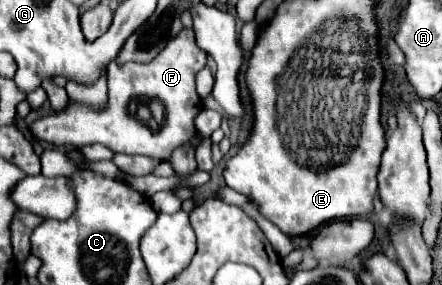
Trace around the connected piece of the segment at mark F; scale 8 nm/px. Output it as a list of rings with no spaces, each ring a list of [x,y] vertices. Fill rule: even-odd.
[[[182,28],[176,38],[166,44],[166,48],[148,64],[124,64],[118,66],[112,62],[108,68],[108,108],[104,112],[94,112],[90,108],[82,108],[82,104],[70,102],[70,108],[66,112],[42,116],[34,120],[28,128],[28,132],[36,140],[44,140],[56,146],[67,144],[70,146],[82,146],[92,144],[106,144],[114,152],[122,154],[142,154],[152,156],[160,162],[168,160],[172,150],[180,144],[188,142],[194,134],[194,116],[200,112],[200,98],[196,94],[194,78],[196,74],[206,66],[206,52],[198,48],[194,30]],[[158,100],[164,108],[162,122],[146,122],[136,116],[136,104],[144,104]]]

